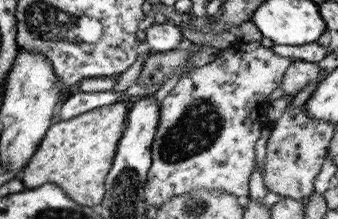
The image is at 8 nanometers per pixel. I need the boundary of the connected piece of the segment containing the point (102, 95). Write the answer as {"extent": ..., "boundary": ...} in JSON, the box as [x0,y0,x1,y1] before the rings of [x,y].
{"extent":[57,89,123,121],"boundary":[[[114,89],[105,92],[75,91],[66,95],[63,104],[57,109],[59,121],[67,121],[91,109],[123,100],[123,93],[117,93]]]}

